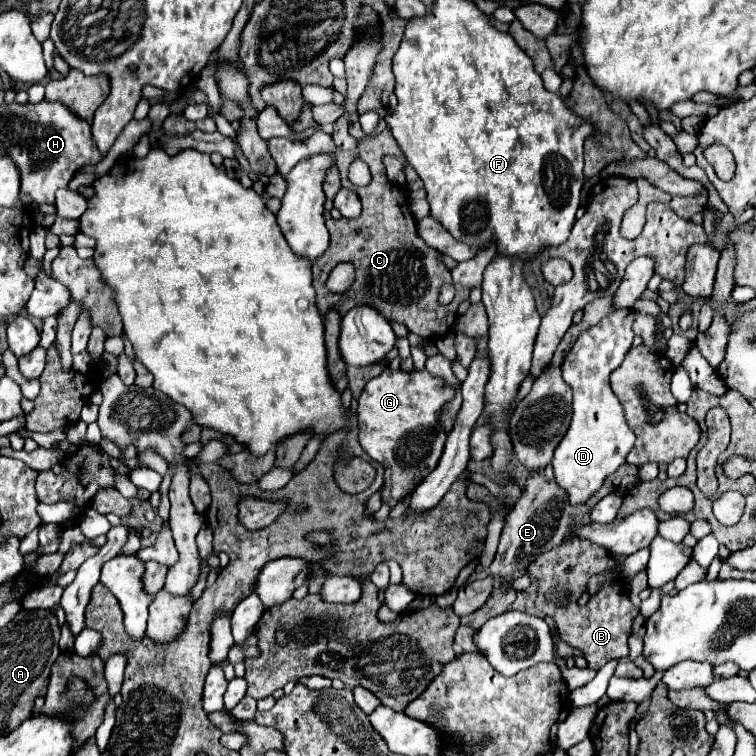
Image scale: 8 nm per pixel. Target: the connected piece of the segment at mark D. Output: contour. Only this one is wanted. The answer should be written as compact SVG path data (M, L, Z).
M617 310L603 322L579 336L567 360L563 362L563 380L573 390L573 418L567 434L555 448L553 468L557 484L567 490L571 504L583 504L593 496L605 478L613 474L635 444L635 434L625 422L621 402L609 386L609 376L621 366L633 344L633 312Z

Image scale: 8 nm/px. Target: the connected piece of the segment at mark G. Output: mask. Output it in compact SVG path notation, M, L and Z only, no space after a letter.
M385 368L363 388L357 408L359 444L385 468L381 500L391 508L405 500L437 466L447 440L447 432L441 424L441 408L453 400L453 396L453 386L429 376L427 370L405 372L401 368Z

